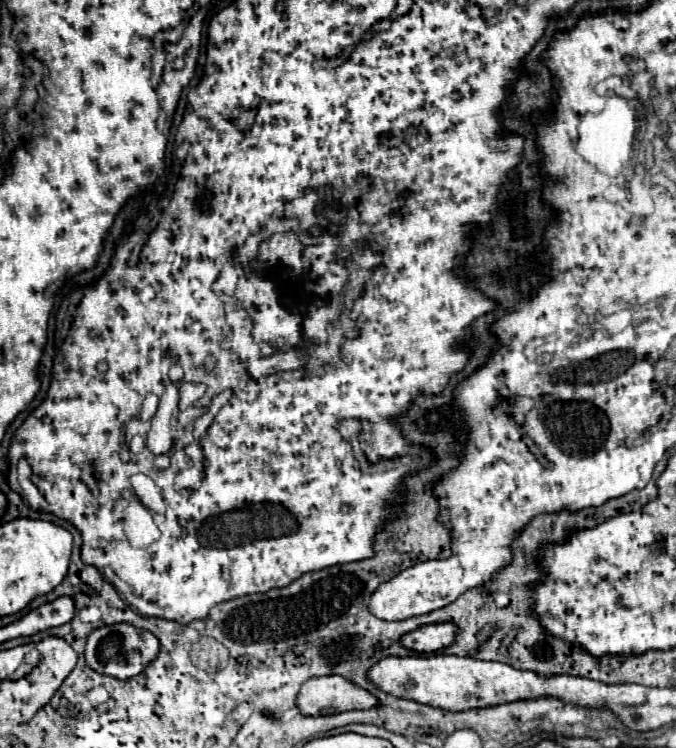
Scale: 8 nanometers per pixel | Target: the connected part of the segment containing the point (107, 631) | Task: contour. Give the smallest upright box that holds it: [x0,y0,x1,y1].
[85,624,159,680]

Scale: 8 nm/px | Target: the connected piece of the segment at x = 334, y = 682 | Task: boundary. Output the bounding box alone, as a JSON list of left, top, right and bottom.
[297,676,377,716]

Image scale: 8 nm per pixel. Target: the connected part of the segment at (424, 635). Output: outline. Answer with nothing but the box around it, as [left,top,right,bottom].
[401,622,457,654]

